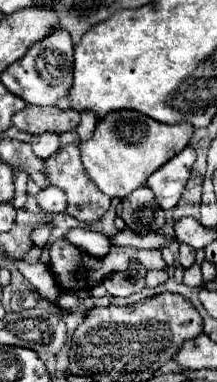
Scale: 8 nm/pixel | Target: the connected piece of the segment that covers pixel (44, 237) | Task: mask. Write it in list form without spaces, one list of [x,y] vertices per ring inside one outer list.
[[[37,226],[31,233],[30,239],[33,245],[43,247],[48,242],[50,229],[47,226]]]

